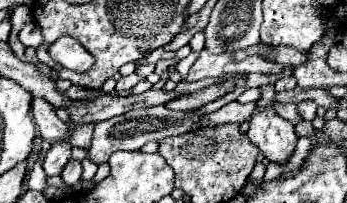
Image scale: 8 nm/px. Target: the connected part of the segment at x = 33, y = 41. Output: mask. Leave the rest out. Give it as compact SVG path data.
M28 21L24 27L22 27L22 43L24 43L24 47L38 47L38 43L42 43L42 35L40 35L40 31L38 31L38 27L36 27L36 23L34 21Z

